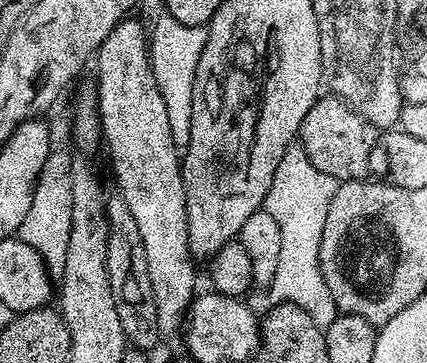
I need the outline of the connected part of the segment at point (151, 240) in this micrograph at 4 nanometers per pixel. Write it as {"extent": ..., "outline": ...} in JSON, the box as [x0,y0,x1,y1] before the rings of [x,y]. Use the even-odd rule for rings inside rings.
{"extent":[94,17,197,335],"outline":[[[125,17],[124,21],[120,22],[114,28],[114,32],[110,32],[110,36],[106,36],[106,40],[100,45],[99,50],[94,55],[94,67],[96,66],[96,78],[100,81],[98,85],[98,101],[100,104],[100,132],[103,141],[108,142],[108,154],[112,157],[112,174],[116,177],[116,186],[119,197],[126,200],[126,208],[130,208],[130,212],[134,216],[134,221],[138,224],[138,232],[142,235],[142,249],[146,252],[146,269],[150,271],[150,288],[154,292],[154,304],[158,312],[158,328],[161,335],[181,333],[182,327],[186,322],[188,307],[191,306],[194,295],[197,293],[196,287],[196,266],[194,257],[190,248],[190,236],[187,234],[187,216],[186,212],[186,192],[182,184],[182,154],[171,138],[169,117],[166,116],[165,101],[162,100],[162,93],[159,92],[158,83],[155,80],[154,72],[152,71],[151,60],[149,58],[149,31],[144,30],[144,26],[140,22],[135,22],[135,17]]]}

